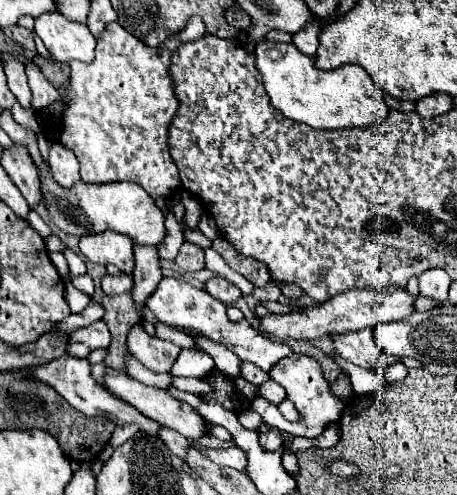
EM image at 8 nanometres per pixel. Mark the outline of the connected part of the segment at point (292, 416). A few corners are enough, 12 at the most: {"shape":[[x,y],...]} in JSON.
{"shape":[[290,399],[280,403],[280,413],[288,421],[300,421],[300,413]]}

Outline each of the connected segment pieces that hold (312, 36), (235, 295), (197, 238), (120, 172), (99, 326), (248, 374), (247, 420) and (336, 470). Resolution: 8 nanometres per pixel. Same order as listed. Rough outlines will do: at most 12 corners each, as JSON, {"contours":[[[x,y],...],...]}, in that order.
{"contours":[[[321,19],[292,36],[299,51],[310,56],[319,45]],[[210,279],[206,283],[214,299],[236,303],[242,297],[234,283],[222,279]],[[198,227],[184,229],[184,241],[208,249],[212,241]],[[106,25],[92,63],[58,91],[32,61],[32,107],[70,101],[46,125],[86,183],[132,181],[178,193],[168,153],[172,53]],[[102,321],[70,335],[68,355],[84,359],[110,345]],[[242,362],[241,377],[258,386],[269,380],[256,365]],[[244,411],[238,421],[246,429],[258,429],[264,423],[256,411]],[[346,461],[330,463],[334,475],[350,477],[358,475],[356,465]]]}

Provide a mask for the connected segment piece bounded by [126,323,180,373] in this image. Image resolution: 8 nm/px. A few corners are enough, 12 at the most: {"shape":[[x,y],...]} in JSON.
{"shape":[[140,323],[126,335],[128,351],[146,369],[168,373],[180,353]]}

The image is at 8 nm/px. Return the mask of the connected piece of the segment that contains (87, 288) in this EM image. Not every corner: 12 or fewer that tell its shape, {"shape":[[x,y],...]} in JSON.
{"shape":[[88,275],[76,277],[72,283],[78,291],[92,295],[94,283]]}

